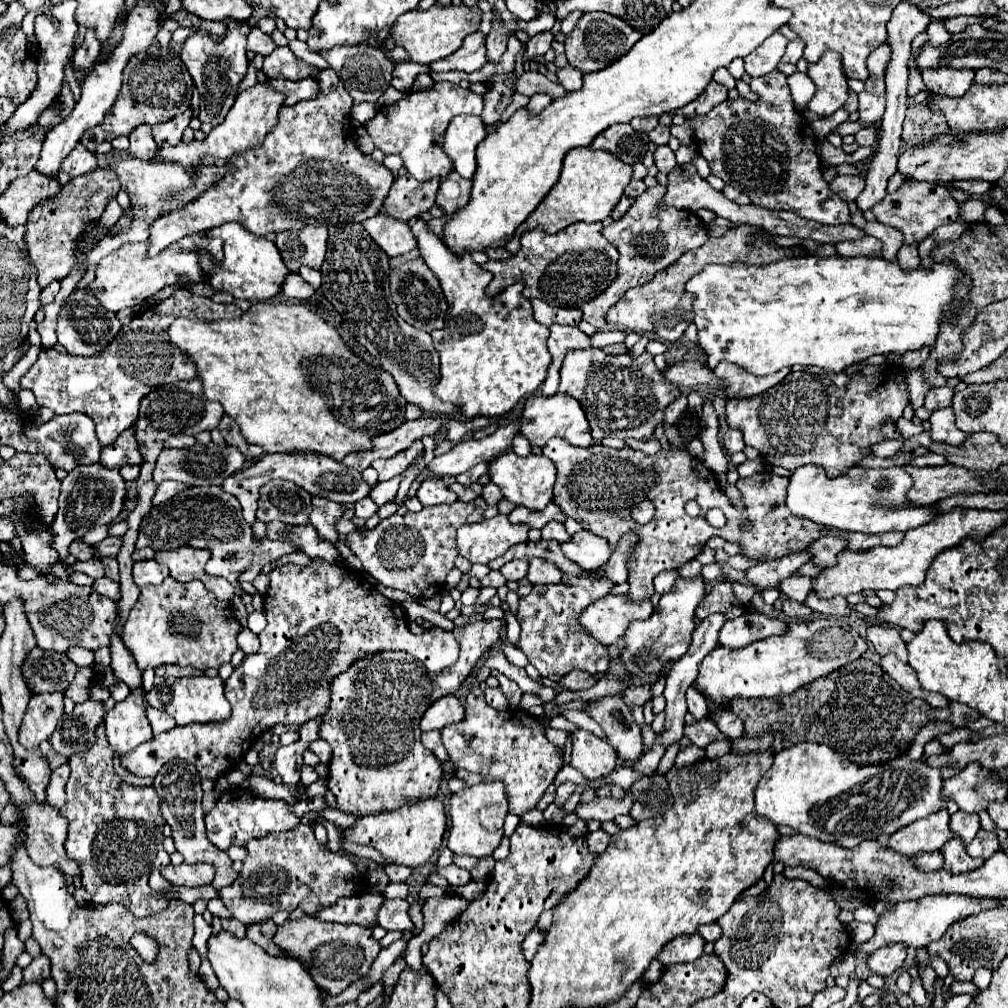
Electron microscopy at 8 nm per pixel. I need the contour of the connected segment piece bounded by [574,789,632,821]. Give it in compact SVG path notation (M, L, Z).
M626 789L626 793L624 793L622 799L616 799L616 797L612 797L612 795L608 795L608 797L596 797L596 799L590 801L590 803L578 805L574 813L576 813L578 817L582 817L584 821L590 821L590 819L610 821L610 819L614 819L616 815L628 813L628 811L630 811L630 803L632 803L632 795L630 795L630 789Z

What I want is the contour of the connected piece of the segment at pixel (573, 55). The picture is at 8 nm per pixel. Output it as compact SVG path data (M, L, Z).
M584 13L582 19L576 23L574 31L566 35L564 47L566 47L566 57L572 67L576 67L582 73L592 73L598 69L608 67L612 61L618 57L626 55L634 43L638 43L642 37L640 31L632 29L626 25L622 19L608 15L608 13Z

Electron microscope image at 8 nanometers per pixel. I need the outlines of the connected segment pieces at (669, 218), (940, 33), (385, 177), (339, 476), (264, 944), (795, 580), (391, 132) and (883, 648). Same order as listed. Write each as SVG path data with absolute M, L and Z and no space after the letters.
M662 185L646 189L618 221L604 227L604 231L602 231L602 235L618 249L620 259L618 259L618 277L614 279L614 283L600 297L596 297L594 301L588 301L582 307L584 319L590 325L594 325L596 329L602 329L606 325L604 317L606 317L608 309L612 305L616 305L630 287L648 283L656 271L666 269L684 251L696 249L702 243L706 243L706 239L708 239L706 225L692 211L682 211L682 209L656 211L656 203L664 191L666 191L666 187L662 187Z
M936 19L936 21L932 21L930 27L926 29L926 33L930 35L930 39L928 39L930 45L940 45L940 43L946 43L946 41L950 39L950 33L946 31L944 23L946 23L944 19Z
M332 69L318 71L312 75L318 79L318 95L314 99L296 103L292 107L282 107L278 125L268 133L266 141L262 147L248 151L242 157L231 157L227 165L235 168L224 175L224 179L216 185L204 191L194 203L188 203L186 207L178 211L168 211L160 219L156 219L150 225L150 237L148 237L148 255L154 257L160 253L164 247L170 243L208 231L212 227L220 227L228 221L238 221L244 225L246 231L252 235L266 235L270 231L292 231L292 229L302 229L306 225L334 225L334 223L360 223L368 217L374 217L380 207L384 197L388 195L388 189L394 181L394 175L390 169L386 169L380 163L374 163L370 155L364 155L358 145L354 143L352 135L352 125L350 125L350 109L352 109L352 97L344 89L342 81Z
M300 453L264 455L260 461L256 461L250 467L244 467L242 471L236 471L234 475L226 477L224 483L222 483L222 489L228 491L230 495L234 495L240 501L240 505L244 509L244 519L250 525L256 521L258 491L268 479L294 481L296 485L304 487L310 495L318 495L318 497L324 497L324 499L330 499L330 501L336 501L336 503L342 503L342 505L344 503L352 505L352 503L356 503L356 501L370 495L370 485L362 479L360 471L344 467L342 463L338 463L338 461L330 459L330 457L314 455L314 453L306 453L306 455L300 455Z
M268 919L266 923L254 923L254 927L246 927L246 937L254 943L258 943L266 953L270 955L284 955L274 943L272 943L272 935L276 931L276 925L272 919Z
M792 575L778 585L778 591L794 601L804 601L812 589L812 579L806 576Z
M440 81L434 83L432 89L426 91L408 91L404 99L400 99L394 105L382 107L374 119L366 123L366 129L374 141L374 145L384 155L400 155L404 161L406 171L416 181L430 181L434 177L444 177L452 171L452 161L446 157L442 143L444 143L444 131L448 123L456 115L482 115L484 97L472 93L470 89L462 89L460 85Z
M868 625L866 639L874 645L874 649L880 655L896 653L900 661L906 663L906 643L900 637L898 627L886 627L886 625Z

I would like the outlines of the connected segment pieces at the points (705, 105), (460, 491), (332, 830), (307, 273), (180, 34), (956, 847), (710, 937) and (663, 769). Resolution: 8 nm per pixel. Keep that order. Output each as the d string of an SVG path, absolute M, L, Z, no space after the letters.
M710 81L708 87L694 99L690 101L688 105L684 105L678 113L684 115L684 117L696 117L696 115L706 115L712 107L720 105L722 101L728 99L728 89L722 87L720 83L714 83Z
M452 483L450 489L458 495L460 501L472 501L472 499L476 499L476 497L480 495L478 487L474 487L474 485L478 485L478 483L472 483L472 485L468 485L468 487L464 487L464 485L460 485L460 483Z
M319 819L318 822L324 823L324 827L326 828L328 838L327 847L334 853L346 854L347 852L341 846L341 834L335 825L322 819Z
M300 267L300 271L298 271L300 275L302 275L302 279L306 281L306 283L310 283L314 289L318 289L320 287L320 283L322 283L322 279L320 279L320 271L318 269L310 269L310 267Z
M179 27L172 33L171 43L174 45L182 45L190 35L196 32L194 27Z
M954 835L950 839L950 843L946 843L946 847L942 847L940 853L944 855L944 869L950 871L952 875L960 875L960 873L978 869L984 863L982 859L974 859L966 853L964 843L958 839L958 835Z
M718 923L702 925L702 927L698 927L698 933L704 937L704 941L710 941L710 943L714 943L714 941L718 941L722 937L722 929L718 927Z
M678 742L668 747L657 769L660 775L664 775L664 773L668 772L672 768L679 748L680 744Z

